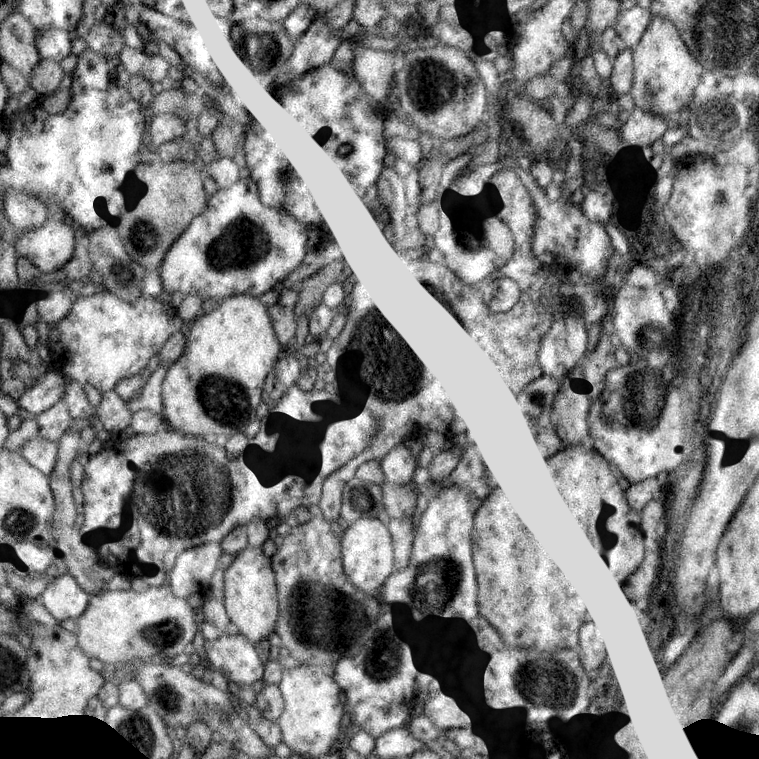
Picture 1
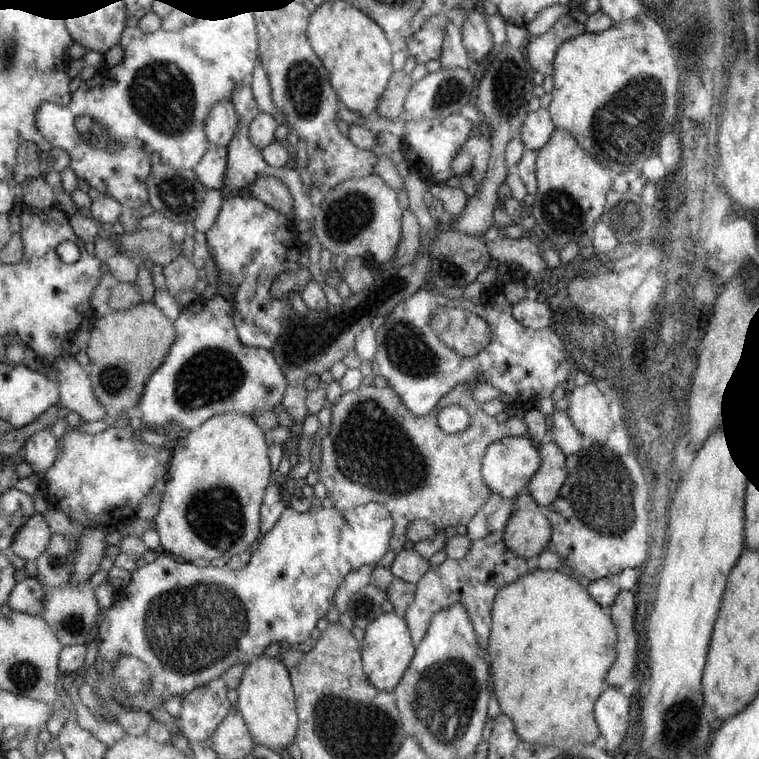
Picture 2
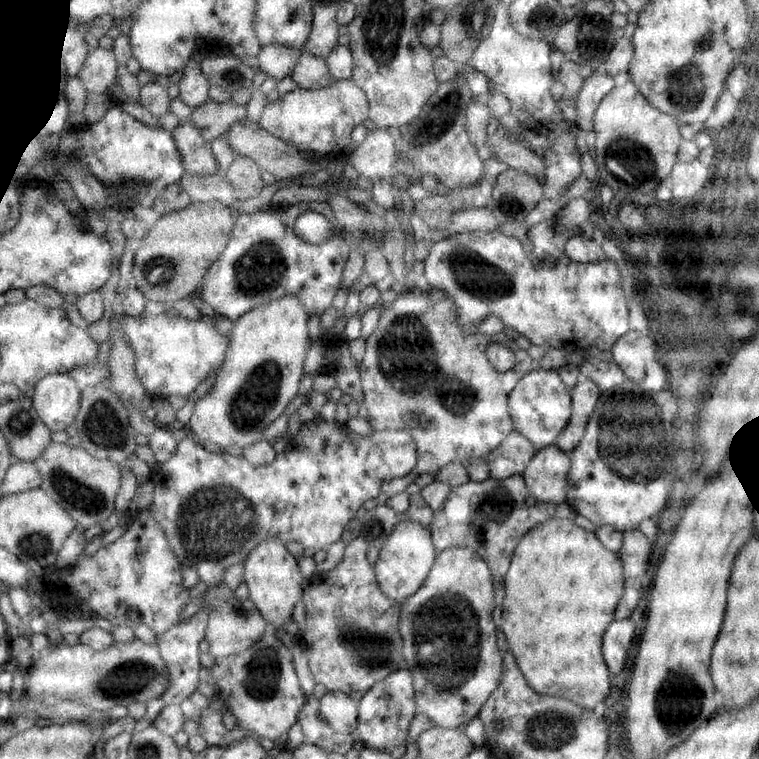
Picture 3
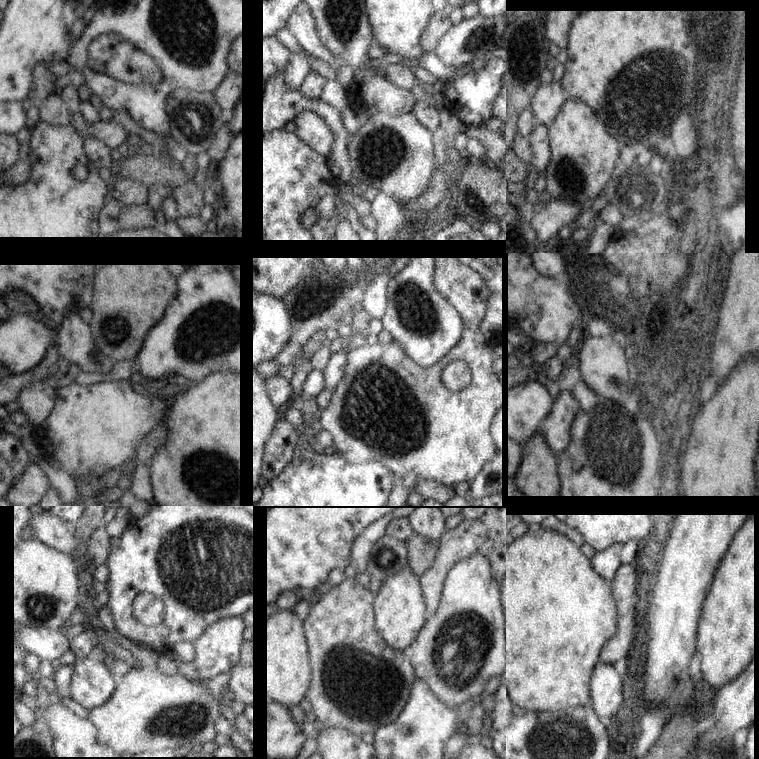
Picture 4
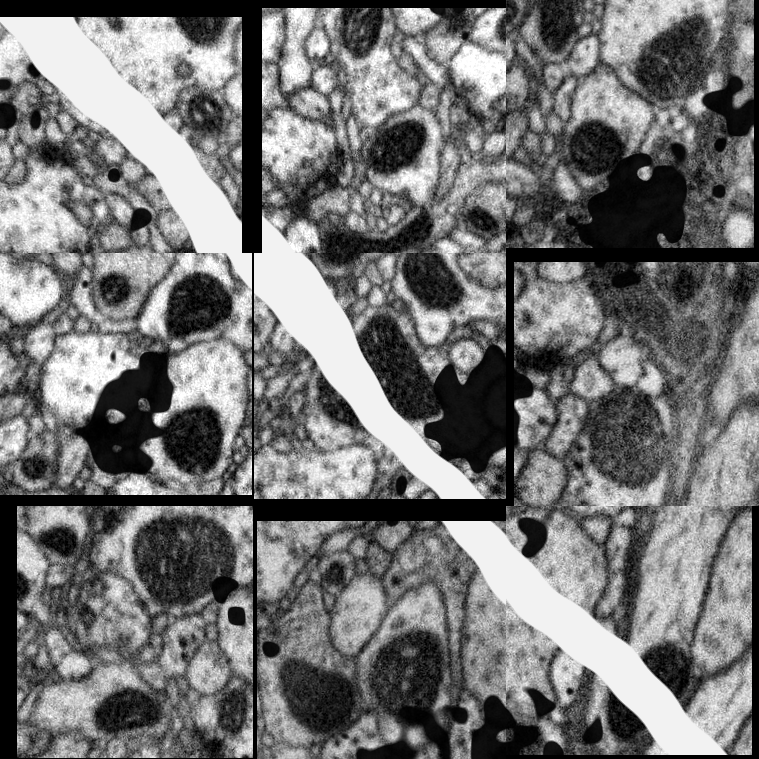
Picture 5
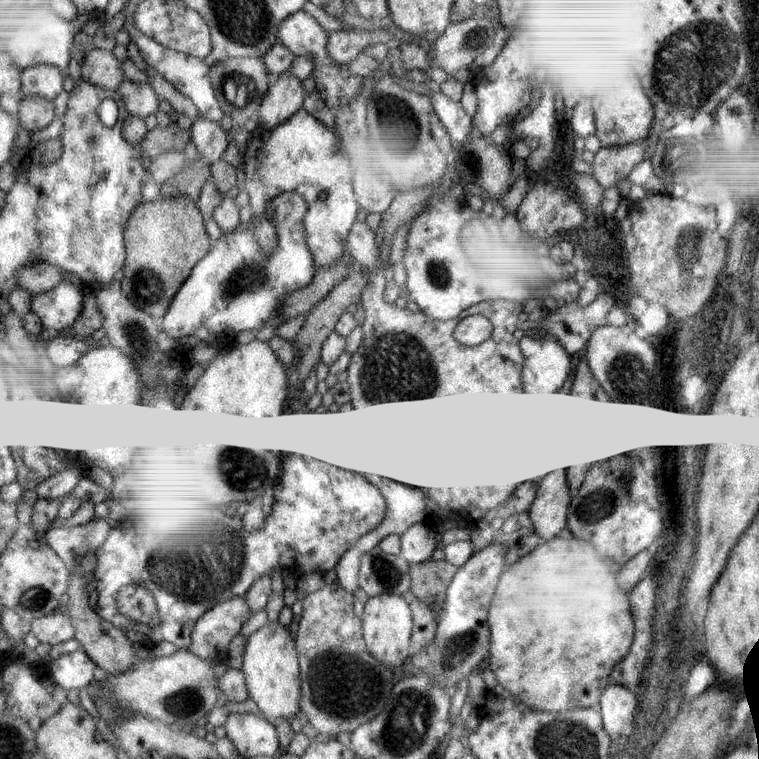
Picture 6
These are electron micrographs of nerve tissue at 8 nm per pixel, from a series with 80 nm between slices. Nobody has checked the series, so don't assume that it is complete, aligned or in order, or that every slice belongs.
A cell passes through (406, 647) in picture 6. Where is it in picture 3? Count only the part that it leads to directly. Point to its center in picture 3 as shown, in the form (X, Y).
(404, 564)

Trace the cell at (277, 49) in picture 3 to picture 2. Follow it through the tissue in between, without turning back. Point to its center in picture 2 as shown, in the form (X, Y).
(211, 169)

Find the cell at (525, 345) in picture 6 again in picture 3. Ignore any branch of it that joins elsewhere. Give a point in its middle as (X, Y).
(540, 405)

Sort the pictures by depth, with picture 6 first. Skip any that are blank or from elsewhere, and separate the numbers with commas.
6, 1, 4, 2, 5, 3

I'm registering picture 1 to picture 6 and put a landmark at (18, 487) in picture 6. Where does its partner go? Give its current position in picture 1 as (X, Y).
(4, 401)

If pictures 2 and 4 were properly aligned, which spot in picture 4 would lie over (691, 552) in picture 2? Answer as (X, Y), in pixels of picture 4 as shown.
(691, 527)

